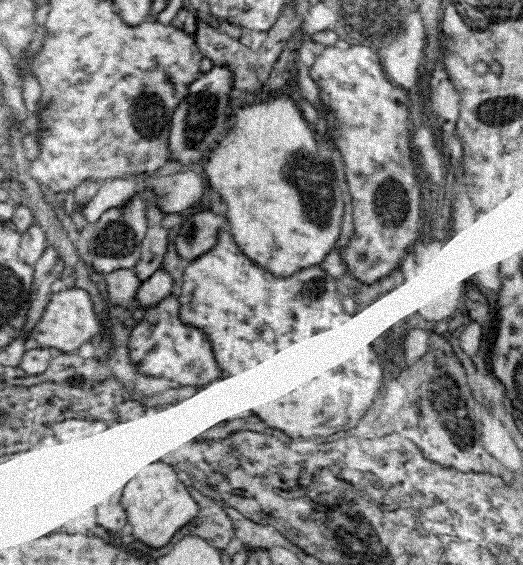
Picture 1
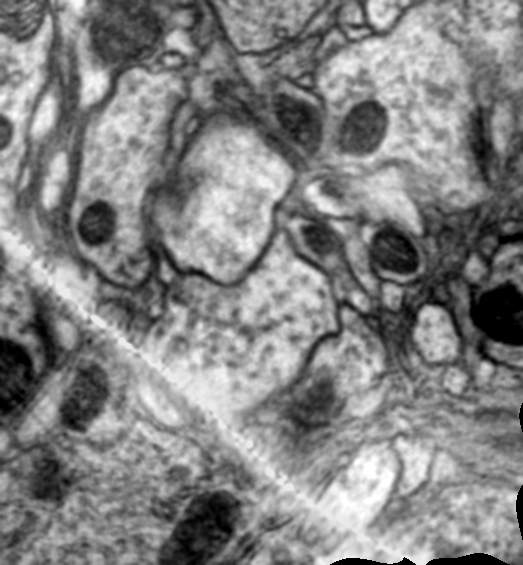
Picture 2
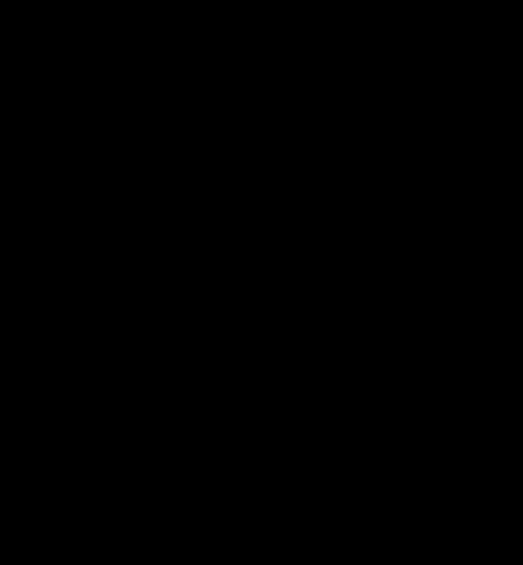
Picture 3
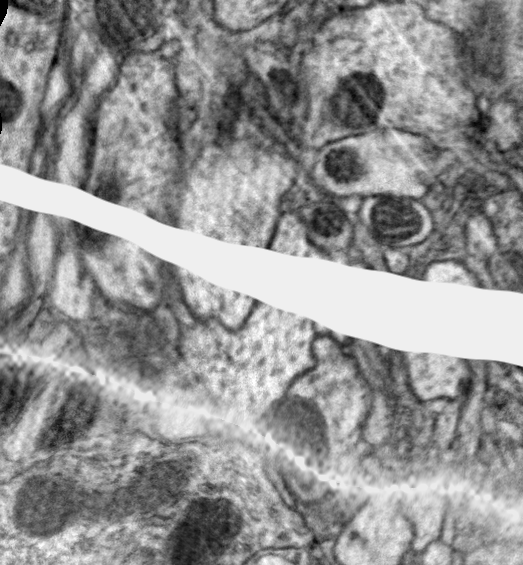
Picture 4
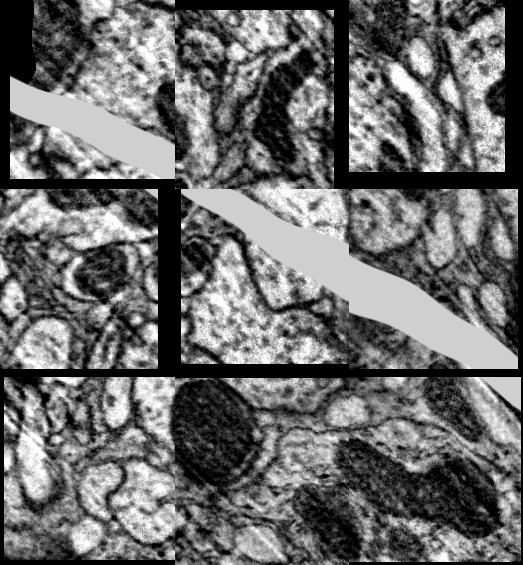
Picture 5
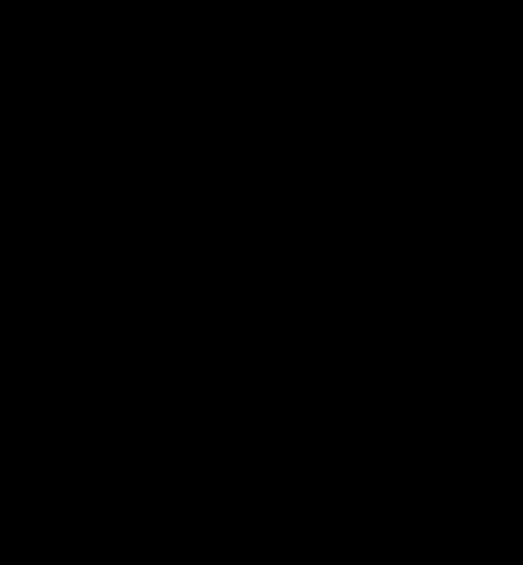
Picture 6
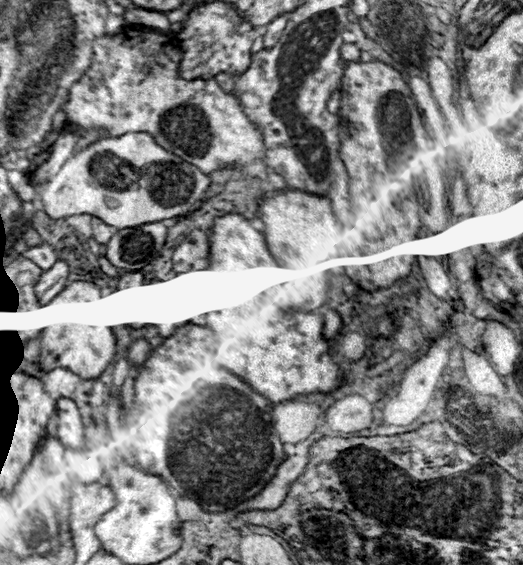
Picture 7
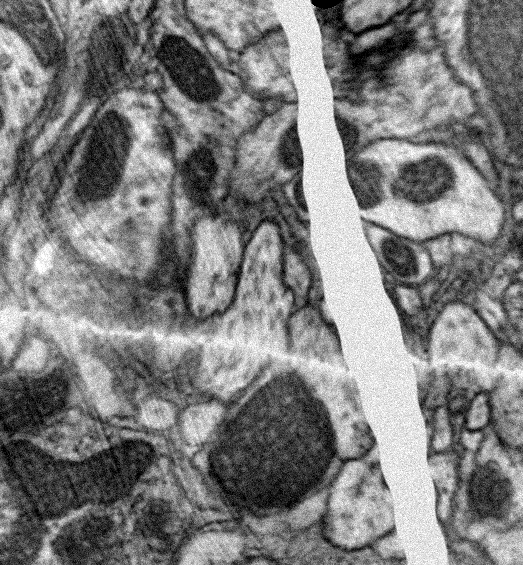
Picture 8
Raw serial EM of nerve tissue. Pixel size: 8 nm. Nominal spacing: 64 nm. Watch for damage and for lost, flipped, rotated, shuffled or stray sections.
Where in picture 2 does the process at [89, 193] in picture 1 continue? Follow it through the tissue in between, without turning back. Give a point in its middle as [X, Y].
[436, 221]

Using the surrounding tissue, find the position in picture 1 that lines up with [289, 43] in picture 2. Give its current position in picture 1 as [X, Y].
[225, 22]

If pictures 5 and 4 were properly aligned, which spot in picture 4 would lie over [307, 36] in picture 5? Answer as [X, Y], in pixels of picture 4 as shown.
[195, 11]

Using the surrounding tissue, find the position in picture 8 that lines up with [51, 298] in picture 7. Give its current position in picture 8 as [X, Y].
[488, 323]

